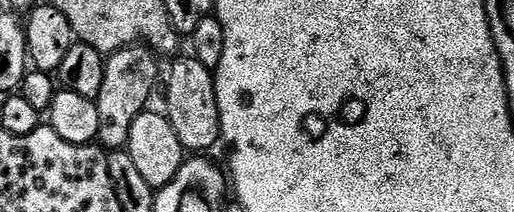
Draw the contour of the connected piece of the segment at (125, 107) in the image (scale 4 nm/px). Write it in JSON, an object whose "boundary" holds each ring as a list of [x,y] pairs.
{"boundary":[[[133,45],[131,47],[123,47],[117,51],[113,51],[107,56],[104,64],[104,76],[102,77],[102,93],[97,97],[96,108],[98,109],[98,125],[100,133],[99,142],[108,149],[120,149],[127,144],[128,134],[132,128],[132,123],[141,115],[149,106],[148,98],[152,95],[152,90],[156,87],[156,78],[161,78],[162,71],[156,68],[157,56],[153,54],[149,48],[143,45]]]}

